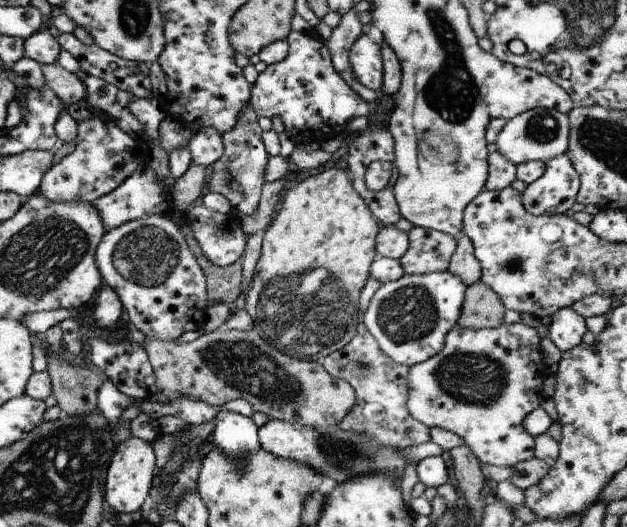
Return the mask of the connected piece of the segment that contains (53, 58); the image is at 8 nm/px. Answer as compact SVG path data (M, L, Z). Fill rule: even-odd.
M47 22L37 33L24 40L24 56L31 57L41 65L57 62L62 48L56 38L57 33Z

